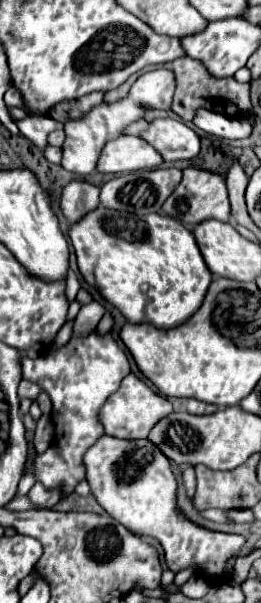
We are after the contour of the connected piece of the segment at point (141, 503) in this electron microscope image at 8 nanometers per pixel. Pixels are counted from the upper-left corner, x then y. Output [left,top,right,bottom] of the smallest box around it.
[83,434,245,582]

